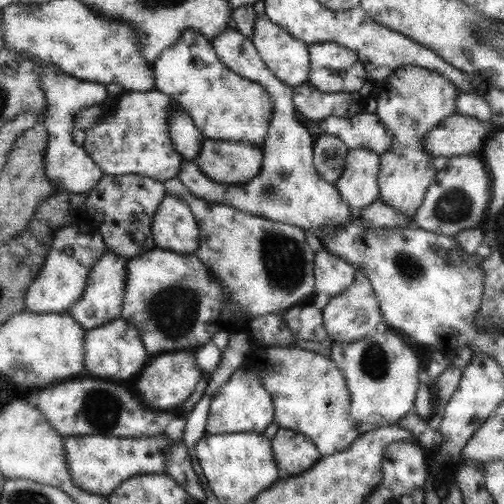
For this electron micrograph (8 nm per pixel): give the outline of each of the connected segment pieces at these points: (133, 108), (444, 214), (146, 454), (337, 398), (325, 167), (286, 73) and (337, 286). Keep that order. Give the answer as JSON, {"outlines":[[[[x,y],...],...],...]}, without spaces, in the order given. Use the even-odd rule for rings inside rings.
{"outlines":[[[[160,90],[122,91],[115,98],[116,107],[104,113],[102,122],[85,129],[84,150],[104,174],[140,174],[166,182],[177,176],[183,158],[174,150],[168,134],[168,115],[180,106]]],[[[478,153],[450,157],[446,166],[436,173],[434,180],[428,186],[424,200],[413,219],[414,225],[422,230],[448,237],[454,237],[466,228],[480,227],[486,216],[488,202],[490,202],[490,192],[488,192],[490,184],[489,171]]],[[[100,435],[70,436],[64,438],[64,452],[74,484],[90,494],[108,497],[120,483],[131,476],[166,472],[166,451],[170,436],[140,436],[118,438]]],[[[268,347],[261,353],[264,359],[262,386],[272,396],[272,402],[274,402],[273,423],[282,429],[289,429],[297,434],[308,436],[321,455],[326,456],[347,449],[360,435],[360,432],[349,422],[351,398],[346,378],[335,363],[319,353],[299,347]]],[[[320,134],[314,142],[313,164],[317,173],[334,184],[344,172],[344,161],[348,148],[344,141],[332,134]]],[[[265,14],[257,15],[254,24],[251,41],[272,74],[292,88],[308,82],[309,45],[288,34]]],[[[325,247],[317,248],[314,258],[315,288],[324,294],[341,294],[356,278],[356,270],[346,260],[328,252]]]]}

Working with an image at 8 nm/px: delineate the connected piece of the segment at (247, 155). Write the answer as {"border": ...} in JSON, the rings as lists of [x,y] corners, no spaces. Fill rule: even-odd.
{"border":[[[204,139],[195,164],[218,184],[246,184],[262,166],[263,152],[252,142]]]}

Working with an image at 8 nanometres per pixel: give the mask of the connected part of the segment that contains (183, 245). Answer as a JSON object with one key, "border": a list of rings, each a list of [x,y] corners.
{"border":[[[165,194],[151,222],[156,246],[176,253],[194,253],[200,244],[200,230],[190,207],[176,195]]]}

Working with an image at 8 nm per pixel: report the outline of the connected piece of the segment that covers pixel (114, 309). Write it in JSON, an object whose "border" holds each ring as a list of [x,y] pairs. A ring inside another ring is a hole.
{"border":[[[108,250],[104,251],[100,255],[100,259],[92,265],[90,273],[88,273],[88,281],[86,281],[82,296],[72,304],[66,314],[86,331],[96,329],[109,321],[121,317],[125,284],[126,258]]]}

